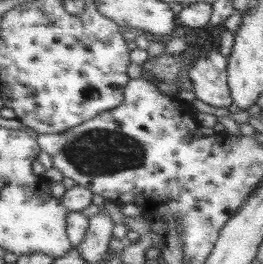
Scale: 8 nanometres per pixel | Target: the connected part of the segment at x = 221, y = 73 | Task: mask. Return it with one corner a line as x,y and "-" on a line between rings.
215,50
207,51
203,59
193,63
189,68
188,77
193,86
193,94
199,101
211,105
211,107
228,107
231,105
231,97
226,85
226,63
227,58

